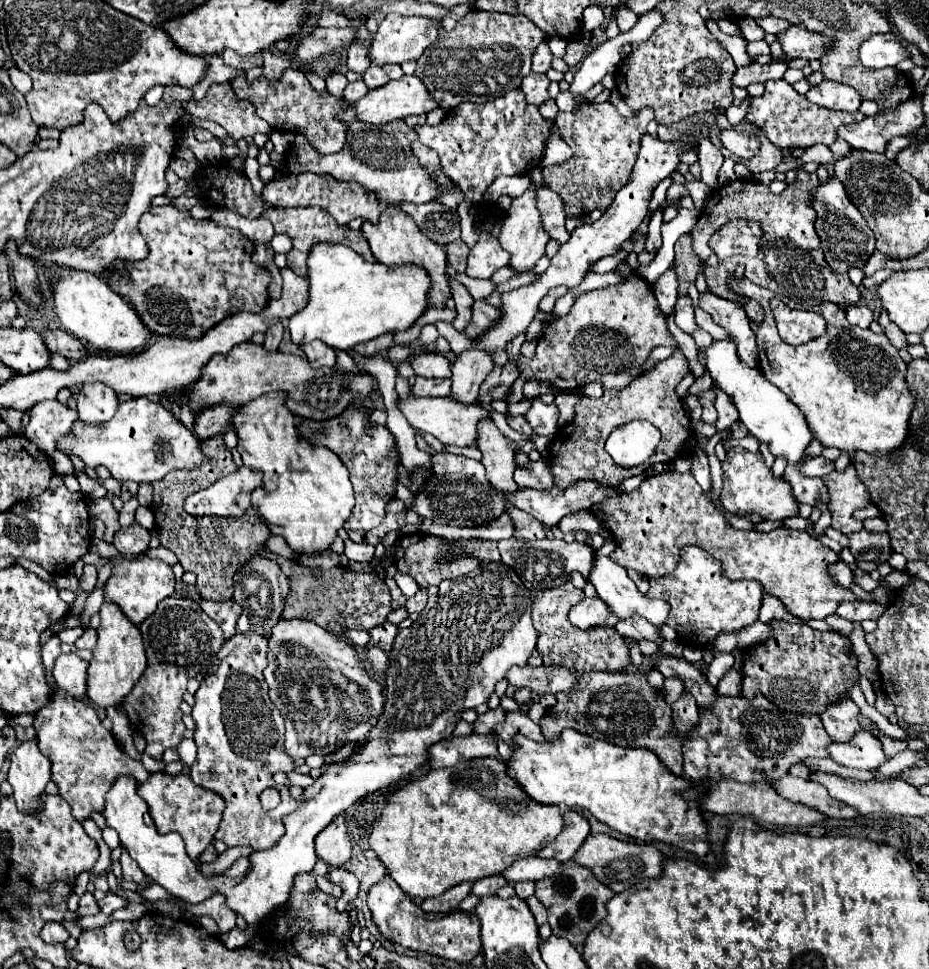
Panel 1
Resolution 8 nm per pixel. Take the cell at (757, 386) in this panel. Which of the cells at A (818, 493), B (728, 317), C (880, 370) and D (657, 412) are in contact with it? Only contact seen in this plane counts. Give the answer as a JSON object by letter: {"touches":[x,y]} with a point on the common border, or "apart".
{"A":{"touches":[804,474]},"B":{"touches":[739,357]},"C":{"touches":[788,398]},"D":"apart"}

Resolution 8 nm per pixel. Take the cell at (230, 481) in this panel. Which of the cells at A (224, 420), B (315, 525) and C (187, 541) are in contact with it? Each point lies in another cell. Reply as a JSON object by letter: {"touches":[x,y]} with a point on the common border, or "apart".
{"A":"apart","B":{"touches":[257,487]},"C":{"touches":[209,515]}}

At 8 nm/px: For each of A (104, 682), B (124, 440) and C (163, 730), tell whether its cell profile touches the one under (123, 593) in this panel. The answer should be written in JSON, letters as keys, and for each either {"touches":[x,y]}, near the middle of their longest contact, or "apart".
{"A":{"touches":[123,613]},"B":"apart","C":{"touches":[154,610]}}

